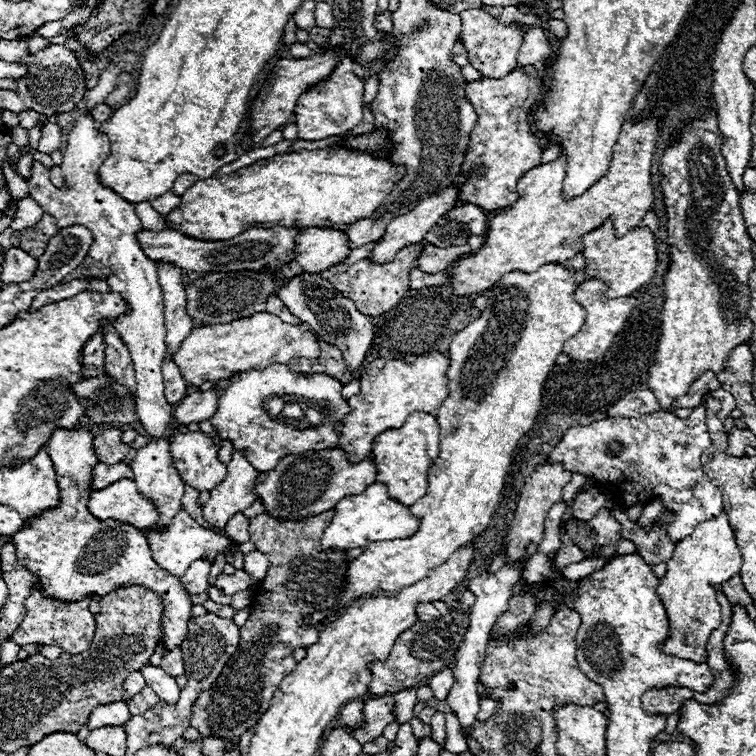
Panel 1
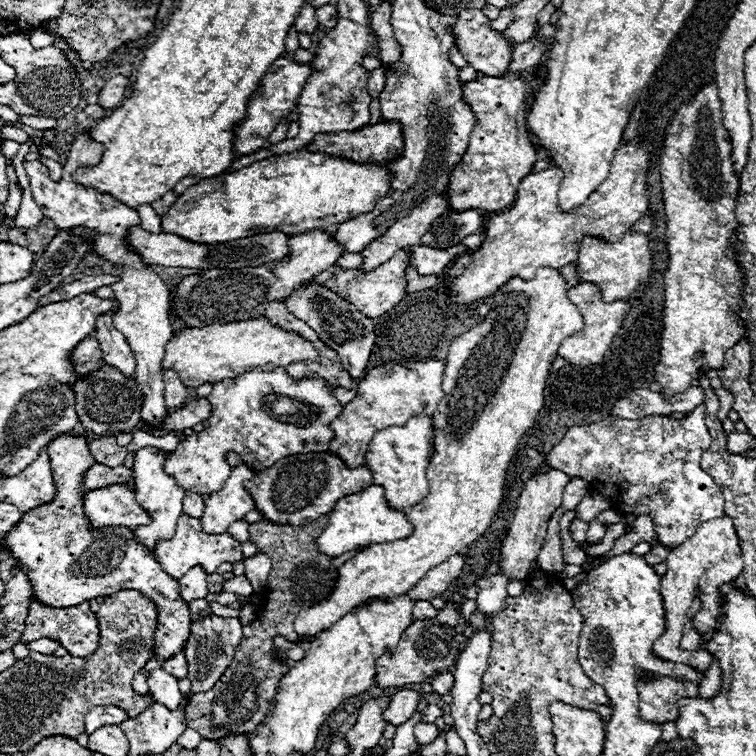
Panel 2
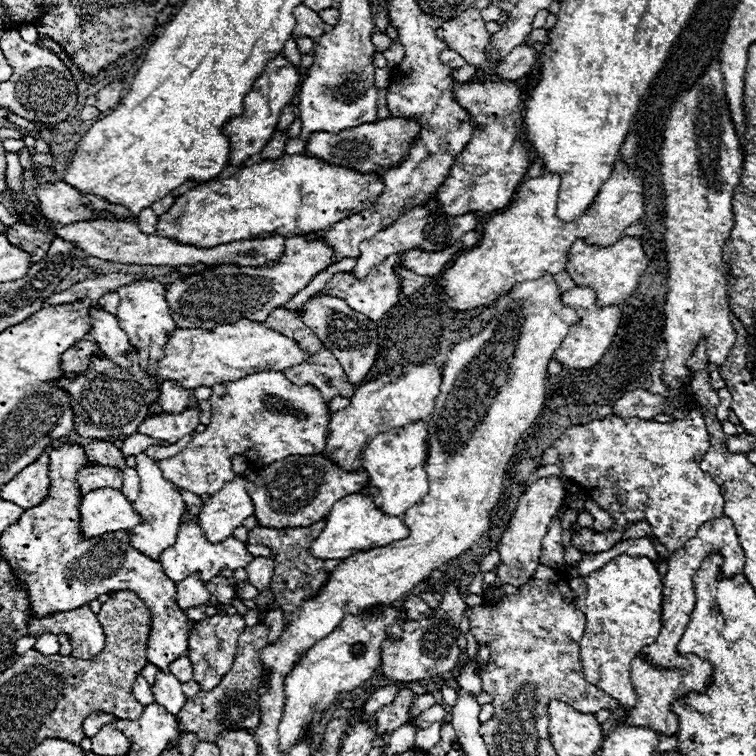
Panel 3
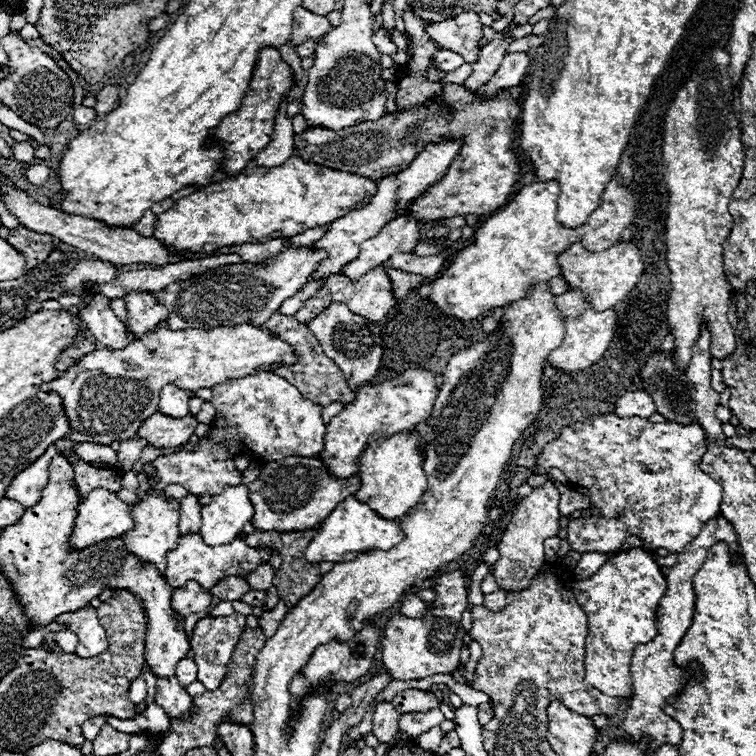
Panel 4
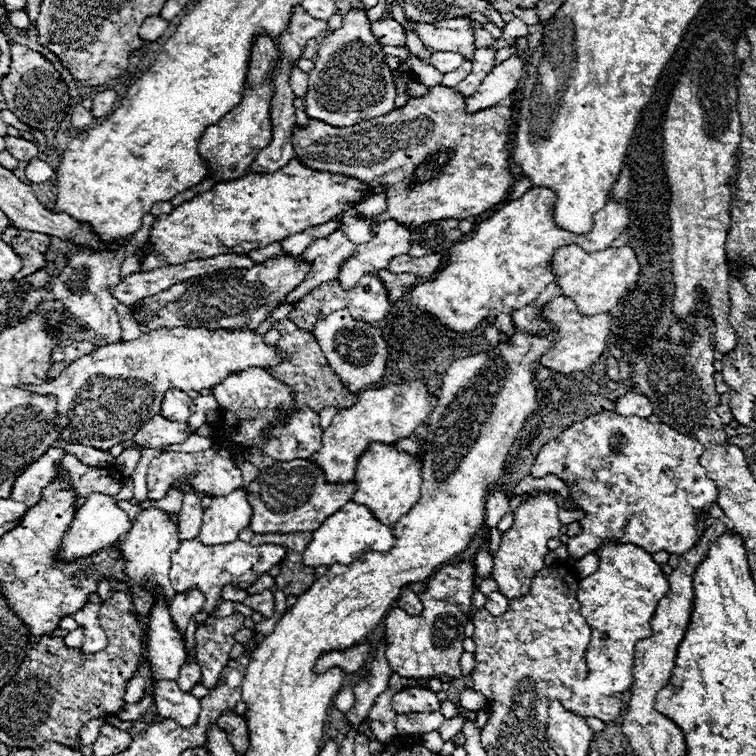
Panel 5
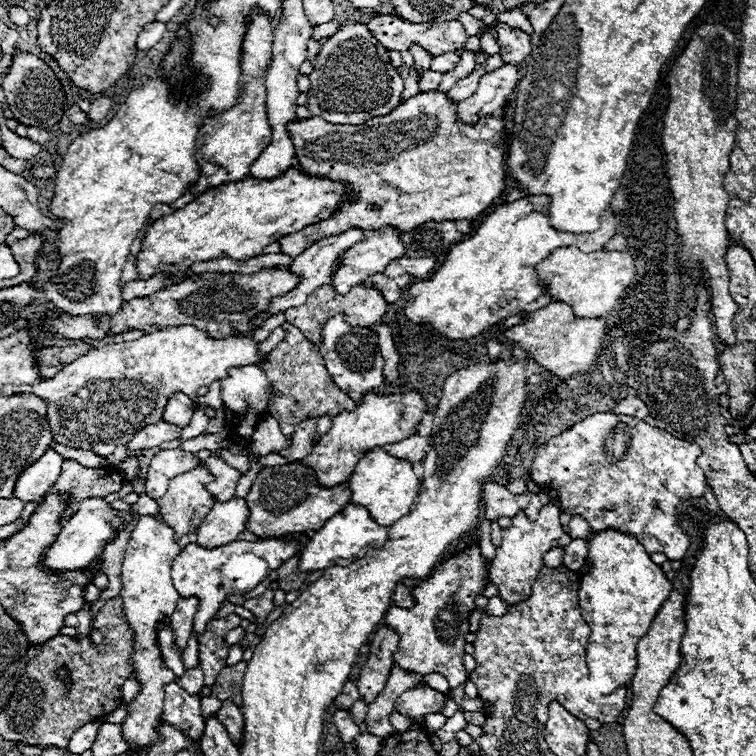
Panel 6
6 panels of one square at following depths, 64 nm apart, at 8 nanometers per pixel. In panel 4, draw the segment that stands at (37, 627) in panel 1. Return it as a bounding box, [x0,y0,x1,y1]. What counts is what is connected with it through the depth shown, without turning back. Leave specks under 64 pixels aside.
[54,606,108,658]

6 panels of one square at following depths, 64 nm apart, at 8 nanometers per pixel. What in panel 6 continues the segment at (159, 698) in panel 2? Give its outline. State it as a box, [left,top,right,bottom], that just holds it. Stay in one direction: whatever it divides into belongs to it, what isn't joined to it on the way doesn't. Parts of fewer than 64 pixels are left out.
[162,682,204,742]

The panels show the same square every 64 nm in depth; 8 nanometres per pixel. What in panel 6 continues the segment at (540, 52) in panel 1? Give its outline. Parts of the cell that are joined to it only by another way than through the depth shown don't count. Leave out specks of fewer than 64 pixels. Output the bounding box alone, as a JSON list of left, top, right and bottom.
[458,64,518,124]

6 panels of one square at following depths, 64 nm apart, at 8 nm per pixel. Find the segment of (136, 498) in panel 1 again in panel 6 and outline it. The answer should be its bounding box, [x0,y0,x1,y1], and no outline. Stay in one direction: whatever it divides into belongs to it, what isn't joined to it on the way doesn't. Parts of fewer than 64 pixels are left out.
[44,496,118,572]

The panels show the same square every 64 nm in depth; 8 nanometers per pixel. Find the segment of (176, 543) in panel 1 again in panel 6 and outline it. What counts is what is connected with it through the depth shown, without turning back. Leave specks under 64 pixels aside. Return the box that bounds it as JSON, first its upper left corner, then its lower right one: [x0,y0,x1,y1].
[172,540,298,634]

